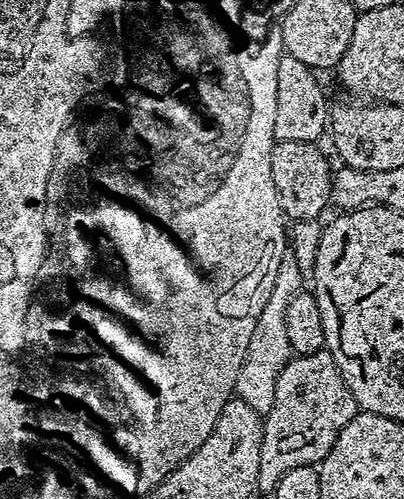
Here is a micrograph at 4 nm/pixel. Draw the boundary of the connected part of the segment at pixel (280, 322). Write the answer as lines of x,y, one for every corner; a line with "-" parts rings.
285,255
278,267
278,279
270,299
266,299
266,307
262,307
262,315
258,315
254,323
254,335
250,335
250,347
242,363
242,371
238,371
235,396
250,403
250,407
254,407
256,413
261,415
268,414
270,407
274,407
274,389
278,387
278,377
282,375
282,367
286,367
286,363
294,356
286,331
286,307
290,299
301,292
303,285
300,284
303,281
306,281
306,277
300,271
300,262
295,256

